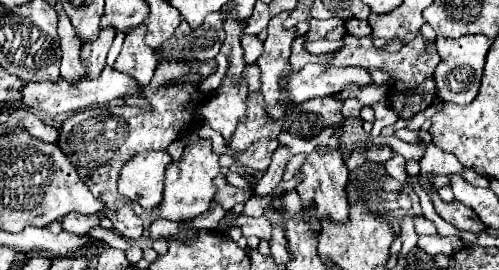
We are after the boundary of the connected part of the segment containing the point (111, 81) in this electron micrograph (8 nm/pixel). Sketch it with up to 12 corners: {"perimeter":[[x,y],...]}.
{"perimeter":[[132,76],[26,82],[22,104],[60,114],[142,96]]}

